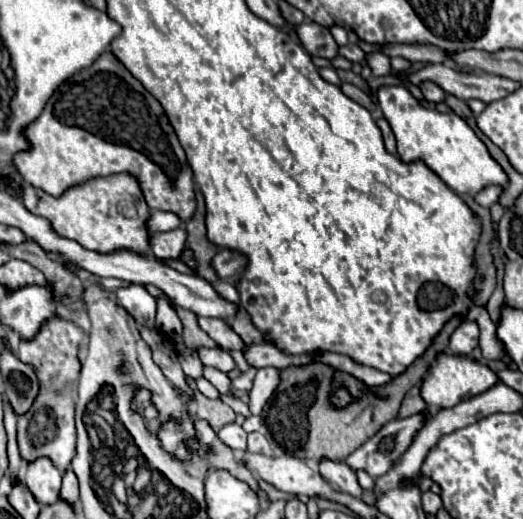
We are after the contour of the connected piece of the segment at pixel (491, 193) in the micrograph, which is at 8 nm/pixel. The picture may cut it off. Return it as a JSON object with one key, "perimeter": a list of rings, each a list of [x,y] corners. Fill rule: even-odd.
{"perimeter":[[[489,186],[489,188],[485,188],[483,192],[479,192],[479,194],[475,196],[475,202],[481,204],[483,208],[491,208],[493,204],[497,204],[497,200],[499,200],[501,194],[503,194],[503,188],[499,188],[499,186]]]}

